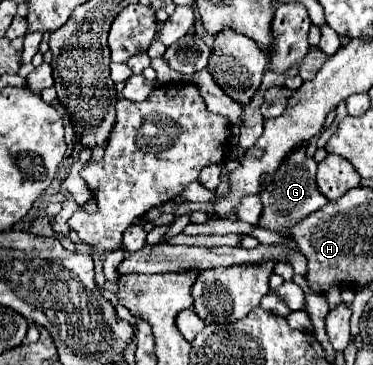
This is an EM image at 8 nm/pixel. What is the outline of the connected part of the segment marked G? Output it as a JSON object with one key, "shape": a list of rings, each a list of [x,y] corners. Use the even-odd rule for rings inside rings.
{"shape":[[[304,147],[296,149],[280,167],[278,173],[274,173],[272,181],[264,187],[260,193],[260,199],[264,203],[264,213],[260,217],[260,227],[268,227],[274,231],[288,231],[298,219],[310,215],[312,211],[318,211],[326,205],[324,195],[316,191],[316,161],[306,157]]]}

